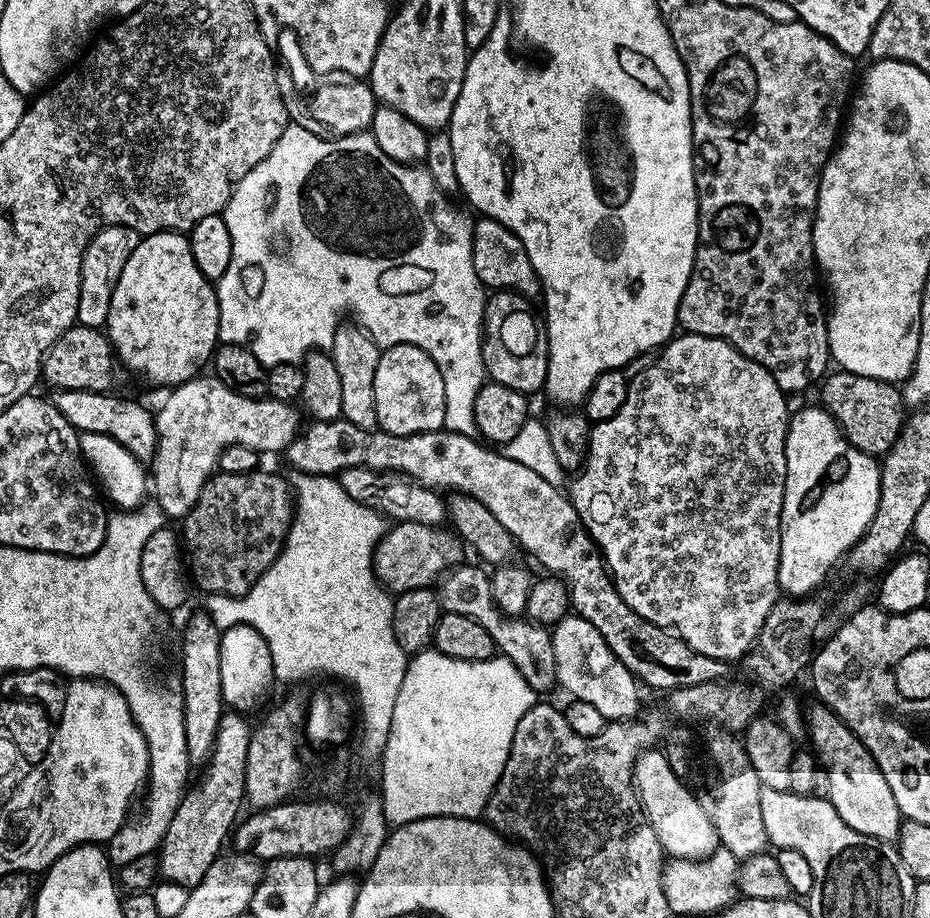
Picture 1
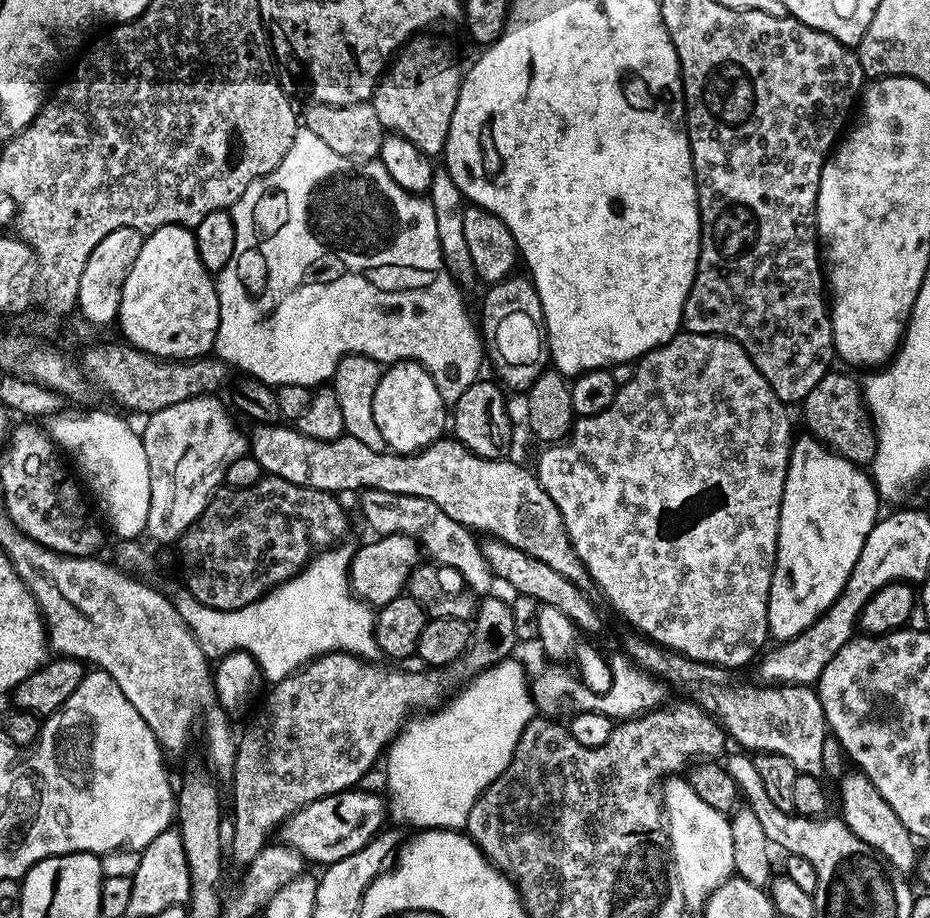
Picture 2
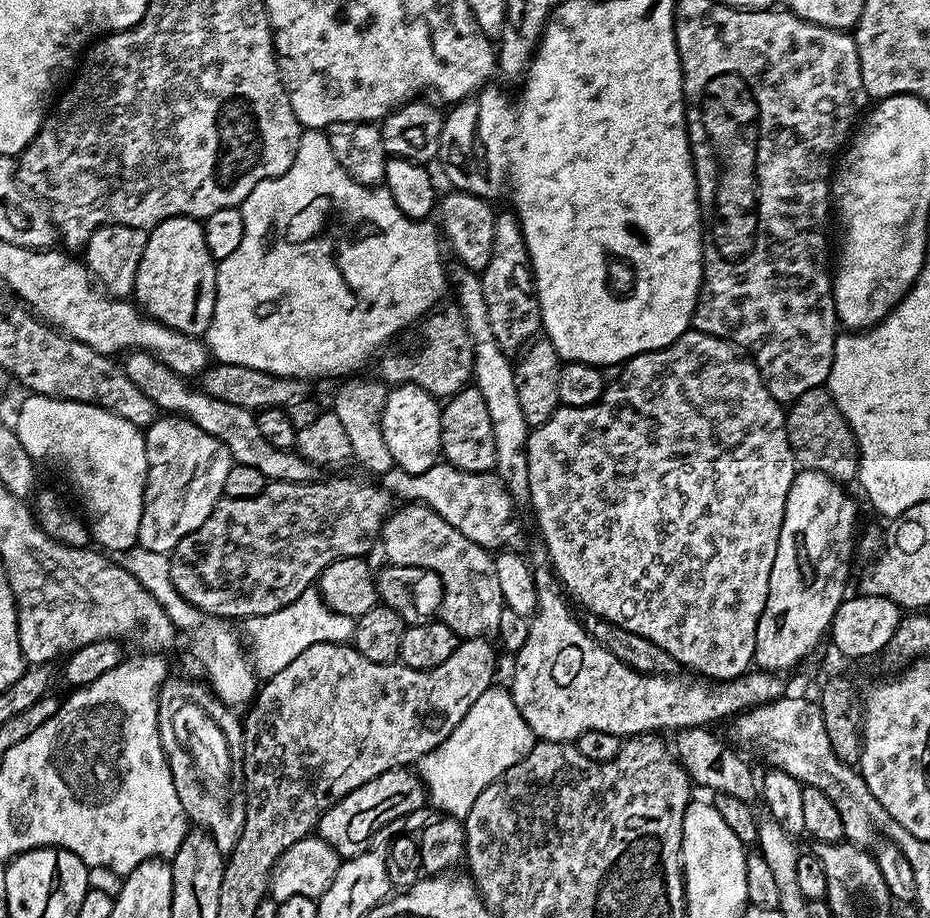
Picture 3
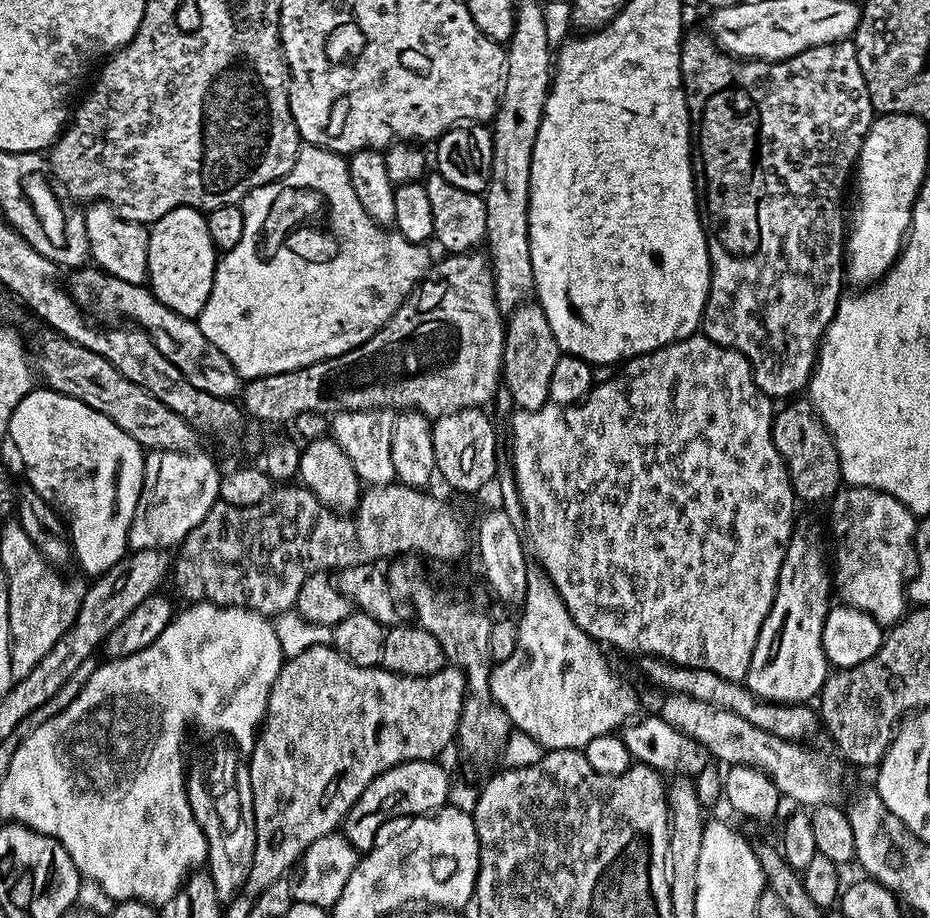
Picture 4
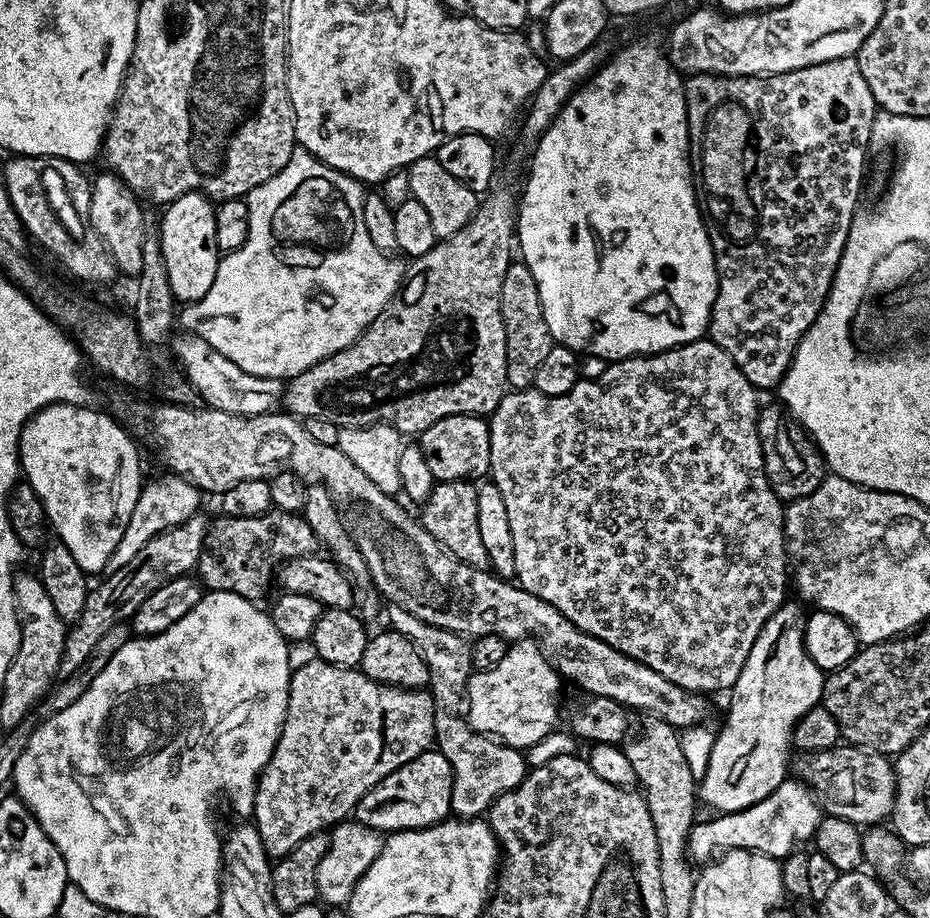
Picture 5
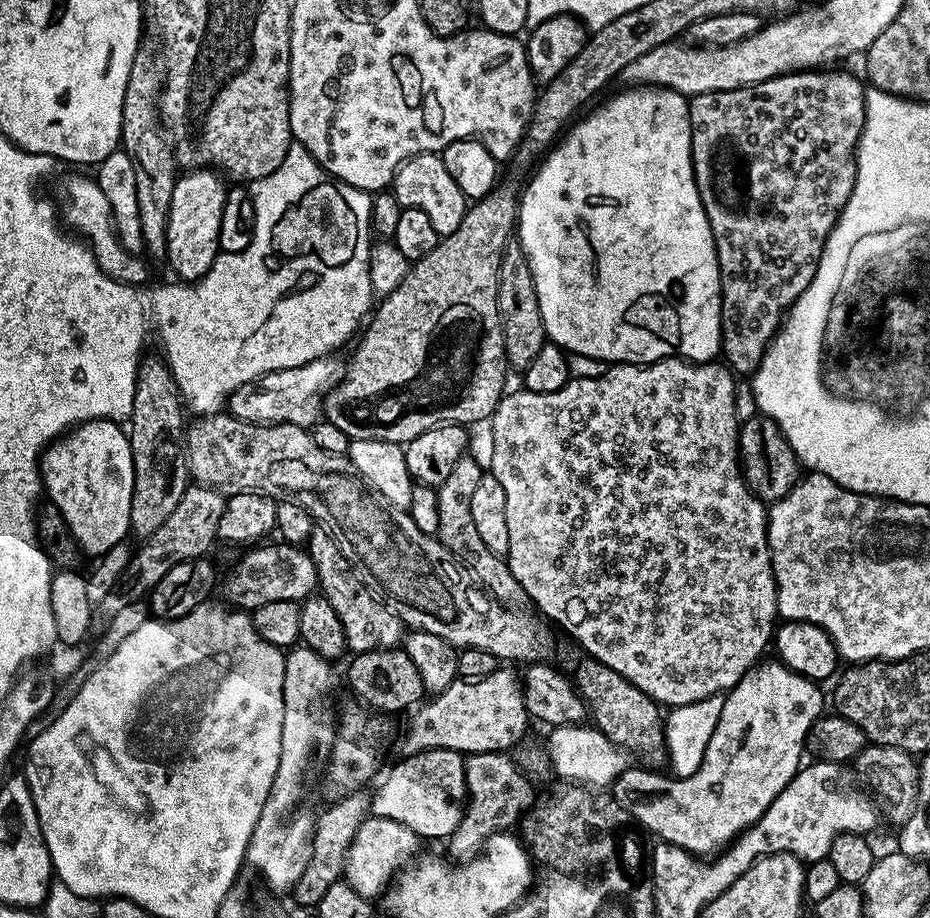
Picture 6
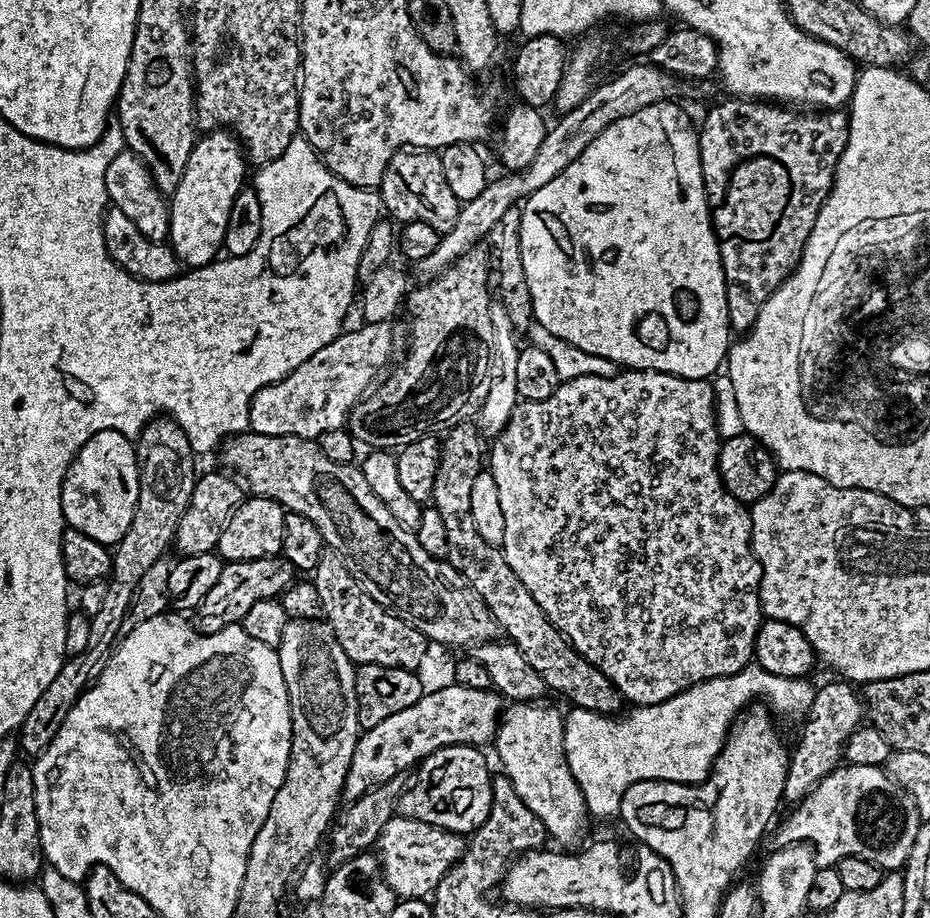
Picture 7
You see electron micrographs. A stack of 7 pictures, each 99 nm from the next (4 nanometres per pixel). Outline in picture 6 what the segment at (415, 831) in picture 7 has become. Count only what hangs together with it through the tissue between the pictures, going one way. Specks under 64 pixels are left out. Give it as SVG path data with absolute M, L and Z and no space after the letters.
M369 815L368 819L362 822L362 826L358 826L354 842L350 842L350 850L344 863L343 879L358 894L362 894L370 902L375 901L375 896L376 899L383 897L397 873L417 855L416 844L418 837L414 834L414 830L410 830L402 822Z

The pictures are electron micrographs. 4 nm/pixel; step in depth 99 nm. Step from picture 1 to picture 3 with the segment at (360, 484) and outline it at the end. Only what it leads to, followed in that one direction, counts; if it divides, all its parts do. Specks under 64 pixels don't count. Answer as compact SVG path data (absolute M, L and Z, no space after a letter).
M419 502L405 503L389 515L380 527L378 544L384 547L388 564L418 566L438 574L444 587L438 616L456 636L472 640L475 636L488 638L496 633L505 606L496 562L489 549L470 542L466 534L450 526L433 508Z

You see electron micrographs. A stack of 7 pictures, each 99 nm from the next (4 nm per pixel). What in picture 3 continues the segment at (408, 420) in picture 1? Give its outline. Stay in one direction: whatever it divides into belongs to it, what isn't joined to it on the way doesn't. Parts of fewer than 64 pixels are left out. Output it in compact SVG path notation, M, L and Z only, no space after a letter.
M397 384L389 391L386 406L382 410L382 438L386 438L386 450L390 450L390 458L395 467L406 470L417 476L441 459L440 443L442 442L442 418L440 417L441 401L431 396L420 386L413 384Z

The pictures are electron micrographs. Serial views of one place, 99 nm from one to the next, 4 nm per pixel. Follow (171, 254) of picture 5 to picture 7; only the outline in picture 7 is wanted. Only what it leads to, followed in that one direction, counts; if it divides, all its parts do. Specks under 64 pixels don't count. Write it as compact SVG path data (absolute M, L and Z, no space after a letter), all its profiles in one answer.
M209 131L193 144L182 182L171 193L168 213L168 240L181 265L201 268L221 255L226 218L230 218L230 206L234 206L234 198L245 183L244 164L246 156L240 141L227 131Z

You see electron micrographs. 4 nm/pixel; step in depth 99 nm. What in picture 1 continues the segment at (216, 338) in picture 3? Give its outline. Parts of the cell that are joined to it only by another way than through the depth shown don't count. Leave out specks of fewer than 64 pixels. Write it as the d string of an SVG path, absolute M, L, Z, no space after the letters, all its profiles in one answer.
M289 123L288 127L282 130L282 138L278 138L278 142L274 142L274 150L270 150L270 154L266 154L266 158L262 162L258 162L258 166L254 166L254 170L250 170L250 174L246 174L246 178L242 178L242 182L236 184L232 197L228 199L228 205L222 213L226 222L226 230L230 230L230 242L232 243L232 253L230 254L230 266L226 266L226 274L222 274L222 278L215 285L216 301L220 307L220 344L237 344L246 350L250 350L250 354L254 354L254 358L258 358L258 362L264 365L265 369L274 367L276 364L300 364L309 352L317 350L331 349L334 342L334 334L336 329L340 327L344 316L349 312L355 323L363 328L375 344L379 344L381 349L390 346L398 346L399 344L413 344L422 350L426 350L426 354L430 354L430 358L434 358L434 362L438 366L438 370L442 374L442 382L446 386L446 406L444 407L444 428L450 432L457 432L463 436L472 436L476 432L476 423L474 422L474 398L478 394L480 387L486 383L486 373L484 370L484 359L480 353L480 338L484 331L484 309L486 307L486 289L480 283L478 274L474 270L474 262L472 261L472 225L471 219L467 220L454 205L451 204L449 197L438 190L438 186L434 186L434 178L430 178L428 169L423 166L413 166L410 164L399 164L394 162L394 158L390 158L386 154L382 154L382 146L378 146L378 142L373 138L371 131L365 130L361 132L351 133L349 136L338 137L336 139L328 139L312 134L309 130L304 130L302 126L296 123Z

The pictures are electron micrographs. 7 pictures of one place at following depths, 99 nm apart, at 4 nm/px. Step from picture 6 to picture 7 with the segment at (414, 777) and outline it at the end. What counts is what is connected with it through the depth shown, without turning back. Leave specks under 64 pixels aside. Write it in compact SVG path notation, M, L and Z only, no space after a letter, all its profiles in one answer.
M455 744L434 750L426 759L420 761L415 769L416 781L409 783L403 794L400 795L398 805L399 815L414 818L418 822L433 824L444 828L448 832L457 834L471 834L475 832L490 814L492 805L492 777L493 769L488 769L488 760L483 756L481 749L474 744Z

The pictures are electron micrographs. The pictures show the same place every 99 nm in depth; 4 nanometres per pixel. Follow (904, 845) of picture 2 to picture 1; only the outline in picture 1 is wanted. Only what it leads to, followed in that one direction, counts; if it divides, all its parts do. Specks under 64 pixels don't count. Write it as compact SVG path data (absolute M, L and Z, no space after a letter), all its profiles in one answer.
M819 702L813 704L813 708L808 708L806 712L806 736L812 739L811 751L826 777L828 785L826 799L832 803L834 810L838 810L838 818L842 818L842 822L846 822L846 826L858 830L858 834L866 834L870 838L878 838L889 842L895 841L900 835L902 817L898 802L894 802L890 782L886 782L882 770L878 770L878 762L874 762L867 746L825 704Z

